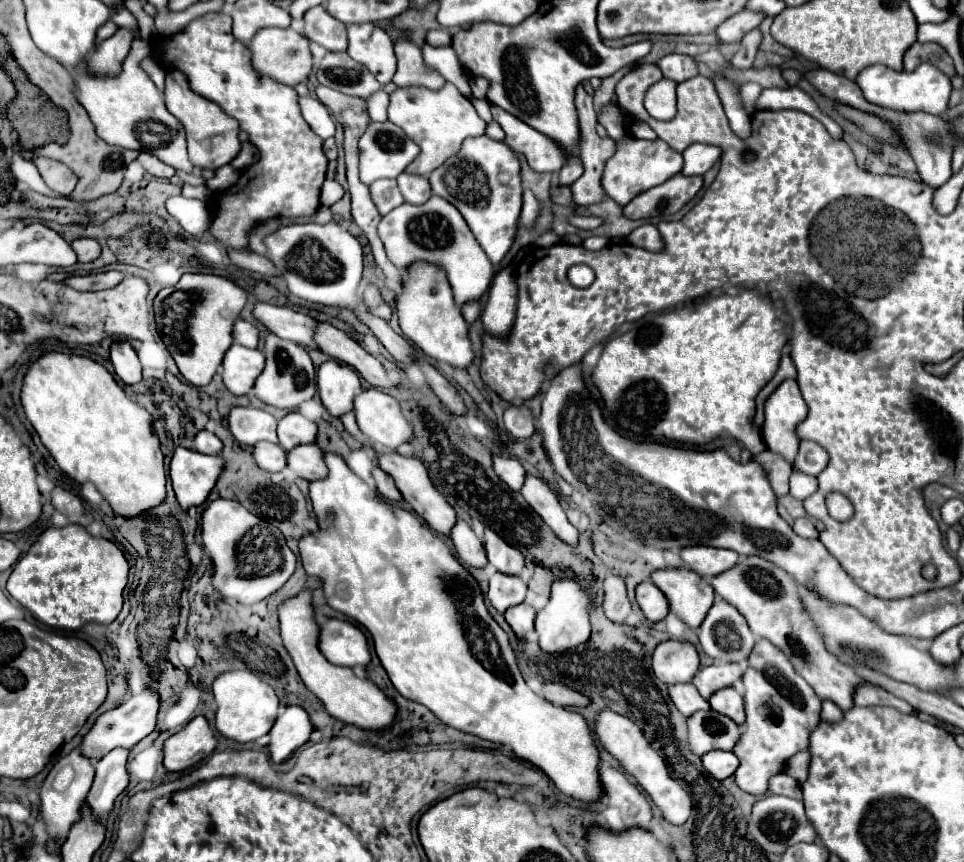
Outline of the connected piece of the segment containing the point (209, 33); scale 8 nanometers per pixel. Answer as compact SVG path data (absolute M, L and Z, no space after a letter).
M216 12L216 14L206 14L202 18L196 18L188 24L184 32L178 32L176 36L170 38L160 38L158 40L162 48L162 64L164 68L178 68L182 70L188 80L192 90L196 94L216 102L224 112L234 116L240 122L240 128L248 132L250 142L260 150L260 160L254 162L250 168L246 168L238 182L224 192L214 194L216 202L216 216L214 224L208 228L208 232L222 242L226 248L232 250L250 250L248 238L254 230L256 224L268 218L312 218L316 216L320 208L320 190L322 182L326 178L326 166L328 160L322 152L322 138L312 132L312 128L306 124L306 120L300 114L298 106L298 94L294 88L276 84L274 80L268 80L268 76L260 76L254 72L250 64L250 54L248 48L238 42L232 36L232 18L226 12Z

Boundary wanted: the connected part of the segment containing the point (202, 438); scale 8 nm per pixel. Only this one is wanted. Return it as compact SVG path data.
M202 430L202 432L196 434L194 450L196 450L196 452L202 452L202 454L214 456L214 454L220 454L220 452L222 452L222 442L220 442L212 432Z

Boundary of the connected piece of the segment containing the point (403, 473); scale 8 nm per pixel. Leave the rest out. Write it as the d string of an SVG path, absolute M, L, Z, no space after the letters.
M384 452L378 456L380 468L384 472L388 472L394 480L396 480L396 488L400 490L404 502L410 504L410 508L426 520L428 528L432 532L436 532L438 536L450 536L454 524L456 524L456 512L454 508L444 500L444 496L440 496L440 492L436 492L436 488L432 488L432 482L428 480L428 470L424 468L424 464L420 464L420 460L416 458L406 458L394 452Z

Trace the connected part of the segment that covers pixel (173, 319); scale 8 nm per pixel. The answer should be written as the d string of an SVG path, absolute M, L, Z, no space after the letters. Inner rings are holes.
M184 274L176 286L164 288L154 298L154 320L156 330L166 344L170 356L174 358L182 378L192 386L206 386L212 376L220 368L220 360L224 358L224 352L232 344L232 324L238 318L240 310L246 304L246 292L236 286L232 280L226 280L222 276L214 274Z

